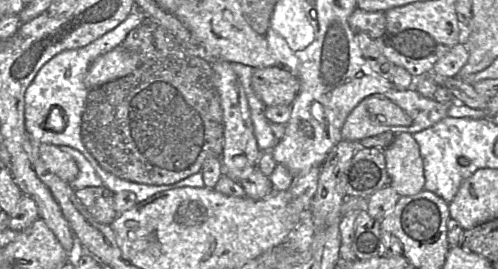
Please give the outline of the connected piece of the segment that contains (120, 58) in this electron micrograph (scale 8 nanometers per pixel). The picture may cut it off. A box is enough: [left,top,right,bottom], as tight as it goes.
[84,46,140,90]

